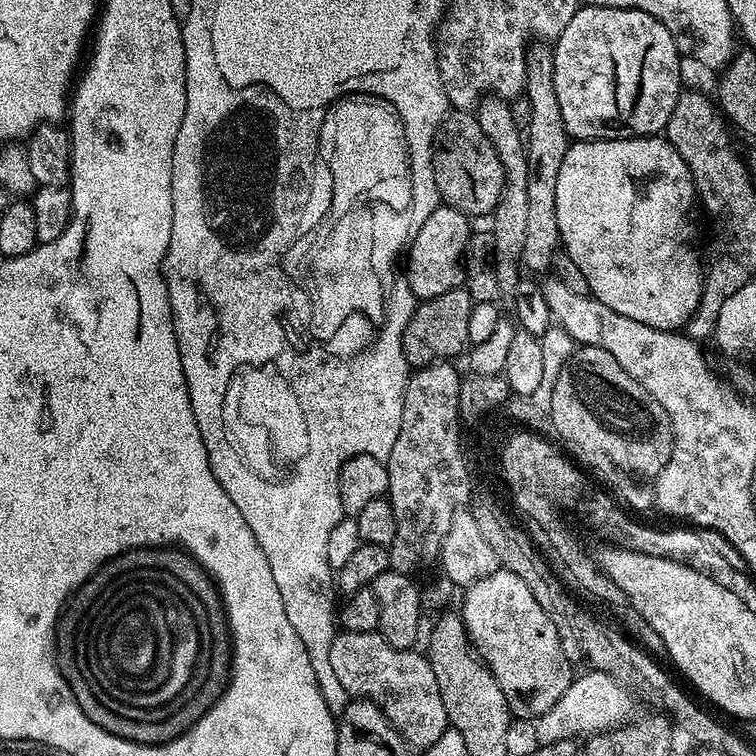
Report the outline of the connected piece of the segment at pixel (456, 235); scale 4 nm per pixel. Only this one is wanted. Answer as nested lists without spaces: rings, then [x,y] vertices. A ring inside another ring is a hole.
[[[437,206],[422,219],[422,230],[412,239],[406,249],[406,275],[417,301],[438,298],[446,290],[461,287],[466,280],[466,253],[468,239],[474,231],[473,221],[457,208]]]

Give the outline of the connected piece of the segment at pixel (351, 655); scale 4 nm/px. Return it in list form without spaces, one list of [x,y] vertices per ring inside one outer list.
[[[340,630],[330,646],[330,666],[334,666],[334,674],[346,686],[349,697],[373,700],[413,748],[423,750],[434,746],[449,728],[446,706],[442,694],[438,694],[438,682],[427,655],[419,656],[412,648],[390,646],[379,631]]]

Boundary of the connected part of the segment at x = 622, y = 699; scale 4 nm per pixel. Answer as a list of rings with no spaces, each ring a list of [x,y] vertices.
[[[588,670],[585,673],[585,676],[577,675],[573,679],[572,685],[566,690],[566,694],[562,694],[562,698],[558,698],[558,702],[554,702],[554,706],[550,706],[550,710],[546,710],[546,714],[542,714],[535,721],[540,745],[553,744],[559,740],[571,740],[577,735],[575,732],[588,732],[584,734],[608,732],[610,729],[619,728],[621,724],[627,724],[633,719],[632,699],[634,696],[629,689],[625,688],[623,684],[619,684],[614,677],[605,672]]]

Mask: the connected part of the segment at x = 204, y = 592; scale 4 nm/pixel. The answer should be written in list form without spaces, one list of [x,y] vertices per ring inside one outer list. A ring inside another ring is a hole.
[[[193,567],[192,588],[172,572],[128,572],[104,593],[92,628],[76,632],[77,668],[63,669],[82,714],[102,730],[135,744],[167,744],[193,728],[230,683],[232,642],[224,605],[203,568]]]

